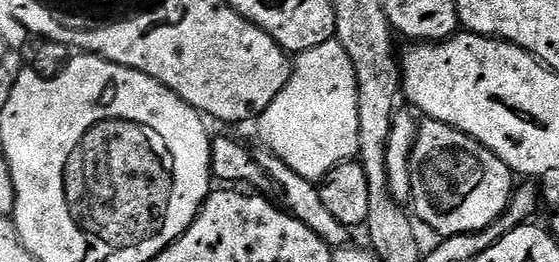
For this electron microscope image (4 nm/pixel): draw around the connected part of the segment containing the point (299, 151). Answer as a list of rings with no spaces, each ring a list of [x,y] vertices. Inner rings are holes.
[[[337,40],[294,55],[291,75],[273,104],[257,119],[264,147],[281,156],[293,172],[319,184],[324,176],[359,152],[357,76],[349,52]]]

